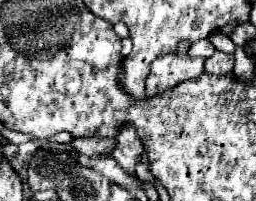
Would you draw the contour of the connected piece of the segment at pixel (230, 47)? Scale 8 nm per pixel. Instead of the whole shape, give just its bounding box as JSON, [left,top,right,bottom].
[209,32,235,54]

